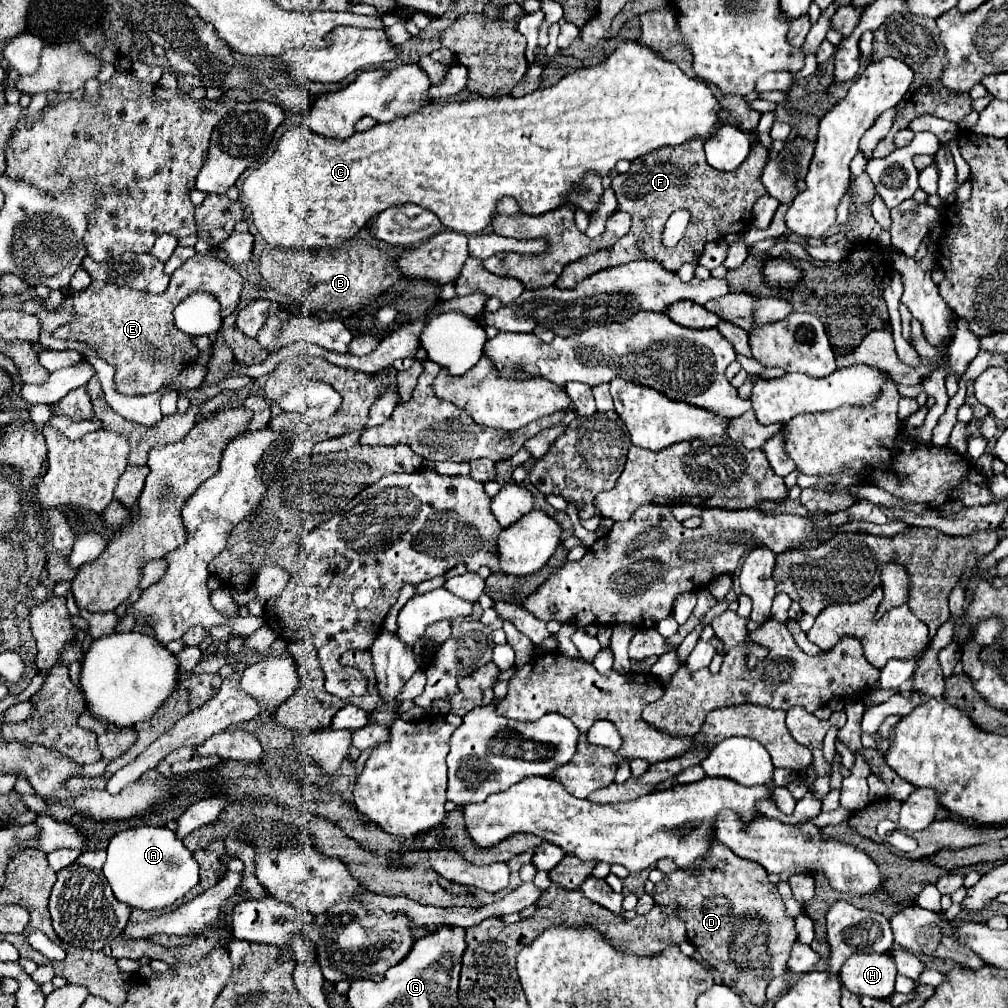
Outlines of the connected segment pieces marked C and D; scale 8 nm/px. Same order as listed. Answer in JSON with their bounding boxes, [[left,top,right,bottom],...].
[[241,40,723,248],[653,842,797,1004]]

